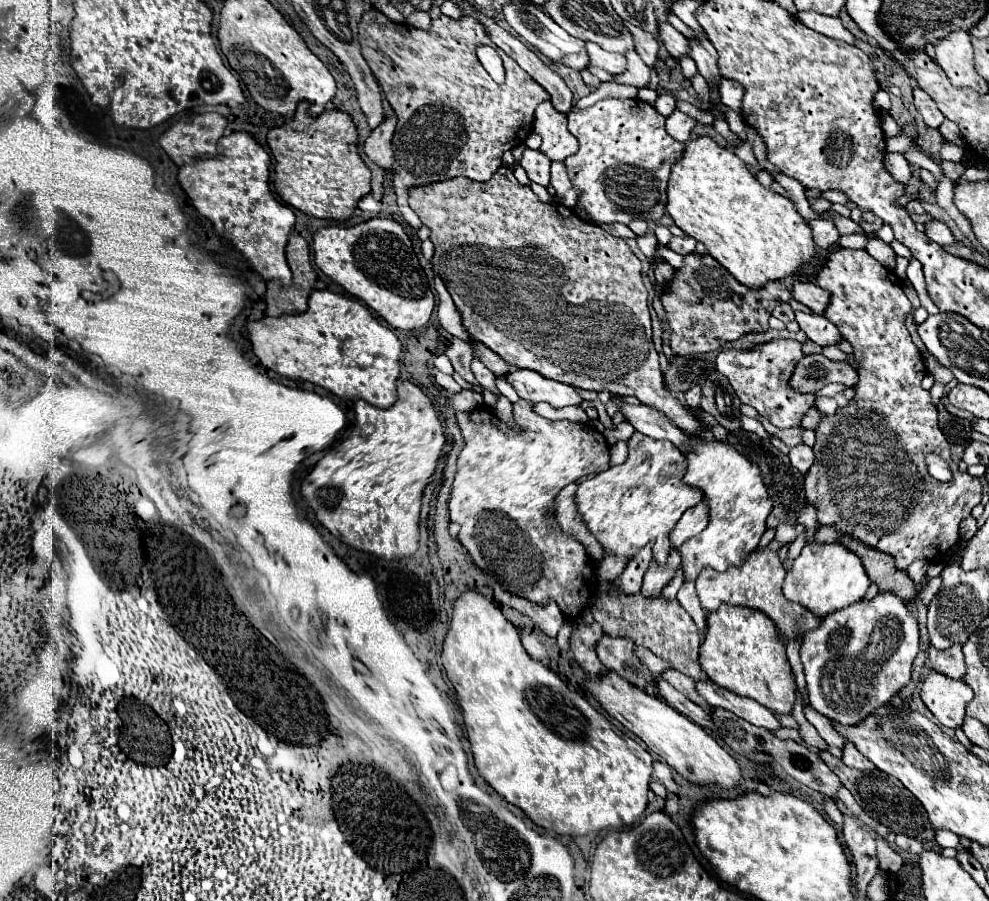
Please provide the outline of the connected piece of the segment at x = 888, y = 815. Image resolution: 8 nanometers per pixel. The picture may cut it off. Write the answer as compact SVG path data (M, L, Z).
M827 750L819 754L821 760L839 776L841 784L853 794L853 798L857 800L857 804L873 818L877 820L879 824L887 826L891 832L895 834L905 834L905 836L911 836L911 838L917 838L917 840L933 840L935 832L933 832L933 826L927 818L927 812L923 812L923 806L921 802L917 802L917 798L913 798L913 794L893 776L887 776L885 772L881 770L873 770L873 772L859 772L859 770L853 770L849 766L845 766L839 758L831 756Z

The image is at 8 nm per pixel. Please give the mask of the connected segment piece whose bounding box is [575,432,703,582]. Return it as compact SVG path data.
M633 432L627 446L629 456L625 464L613 466L607 472L581 482L575 494L583 522L607 550L605 560L597 568L597 576L603 582L615 580L627 562L647 544L653 550L653 558L663 564L669 556L669 532L687 508L693 508L703 500L699 490L681 482L685 476L685 456L671 442Z

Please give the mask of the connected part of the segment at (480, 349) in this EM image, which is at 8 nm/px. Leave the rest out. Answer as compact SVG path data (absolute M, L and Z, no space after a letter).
M475 342L475 344L473 344L473 352L475 352L475 356L477 356L497 378L501 378L501 376L505 376L505 374L511 372L511 366L509 366L505 360L501 360L499 354L495 354L493 350L489 350L487 346Z

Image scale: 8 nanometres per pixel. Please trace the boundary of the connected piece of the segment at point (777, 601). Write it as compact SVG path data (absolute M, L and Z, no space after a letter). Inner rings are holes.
M755 550L747 558L747 562L743 562L743 566L739 566L739 568L729 568L725 572L715 572L711 568L701 570L695 584L697 584L697 594L701 600L701 606L707 612L715 612L721 604L755 608L755 610L767 614L777 624L779 632L787 638L787 642L791 642L791 640L803 642L803 636L809 630L815 630L815 626L821 624L821 618L815 616L813 612L809 612L805 606L801 606L797 602L789 602L781 592L783 580L785 580L785 568L783 568L777 552L775 550Z

